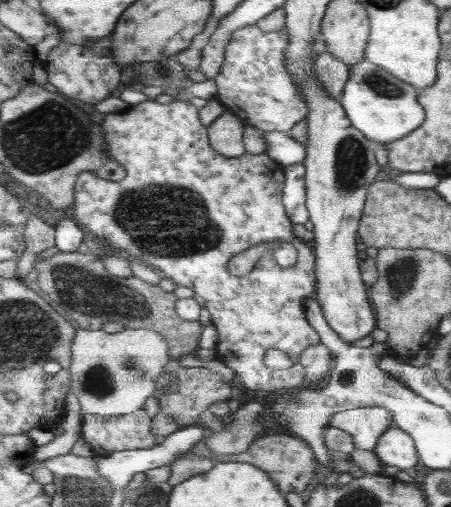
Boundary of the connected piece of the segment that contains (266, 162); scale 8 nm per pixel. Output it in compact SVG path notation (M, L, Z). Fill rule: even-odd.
M174 99L170 103L163 104L156 100L145 100L129 107L123 112L105 114L105 119L101 122L101 126L103 126L103 130L105 130L105 150L107 150L107 155L105 156L117 160L117 162L123 166L126 174L122 180L107 181L107 179L103 177L97 177L97 173L93 173L93 171L80 173L74 189L74 204L70 209L70 213L76 220L76 223L86 232L91 232L93 237L102 244L110 246L111 248L117 247L117 249L123 249L123 251L127 251L127 253L130 253L130 255L134 257L145 259L145 261L142 262L148 265L158 263L158 268L165 273L166 277L171 278L178 286L190 287L195 294L201 296L205 300L207 311L211 314L213 326L218 332L218 345L215 348L216 357L218 361L223 362L227 367L233 369L237 375L236 381L242 386L249 390L265 389L265 391L275 391L286 388L298 389L301 387L305 381L305 371L303 367L298 365L298 358L308 346L315 346L320 341L317 331L311 327L305 314L305 301L307 301L309 297L313 297L316 289L315 283L317 283L317 278L315 278L315 265L317 258L315 258L312 246L293 234L293 223L287 217L281 195L285 181L285 174L283 173L284 166L278 161L271 159L271 157L265 153L255 155L245 152L236 158L225 157L217 153L208 141L208 133L206 127L199 120L197 107L191 104L191 102ZM273 240L284 240L295 246L298 254L297 261L294 265L281 268L274 259L265 257L260 259L247 275L239 277L229 273L227 265L231 257L249 249L249 247ZM271 348L285 352L295 363L295 366L279 371L266 367L263 359L265 352Z

